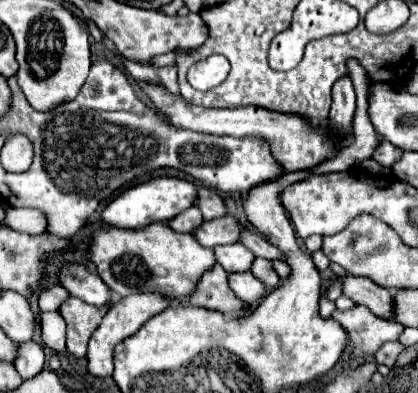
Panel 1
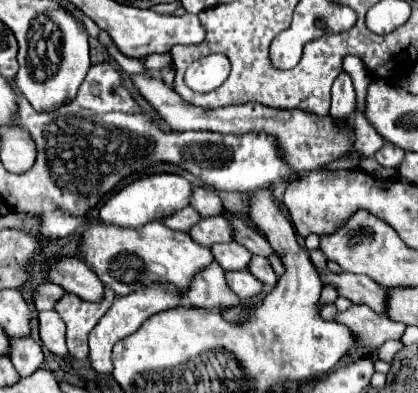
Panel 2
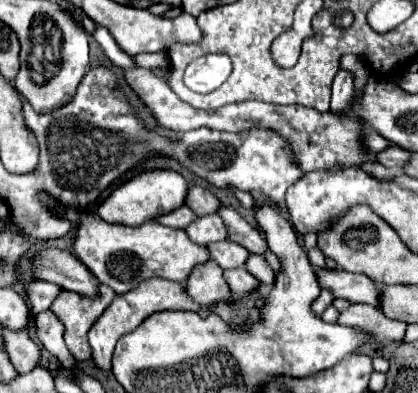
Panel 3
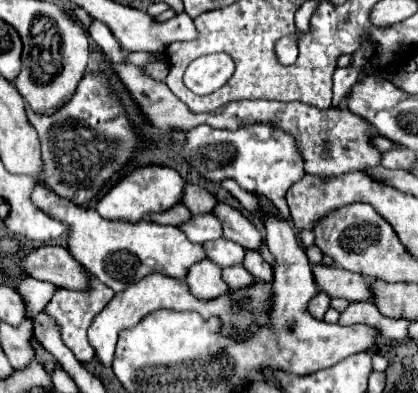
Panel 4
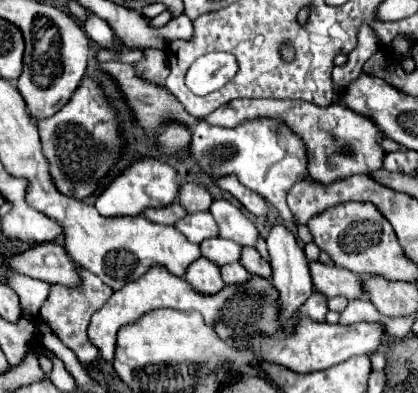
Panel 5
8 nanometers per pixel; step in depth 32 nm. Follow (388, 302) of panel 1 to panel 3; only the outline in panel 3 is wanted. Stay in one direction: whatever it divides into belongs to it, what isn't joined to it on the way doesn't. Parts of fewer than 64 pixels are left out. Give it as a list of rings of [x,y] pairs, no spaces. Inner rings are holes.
[[[314,268],[318,284],[328,288],[336,298],[346,298],[350,302],[366,302],[378,306],[378,290],[376,282],[364,274],[352,274],[346,270],[328,270]]]

